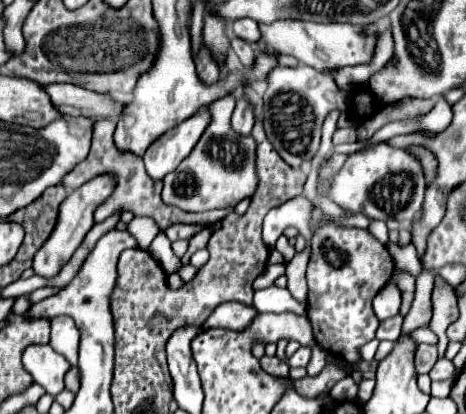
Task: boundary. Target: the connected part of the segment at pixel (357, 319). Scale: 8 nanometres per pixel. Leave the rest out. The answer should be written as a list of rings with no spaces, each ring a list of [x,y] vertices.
[[[313,209],[313,237],[307,265],[307,319],[313,327],[317,345],[347,363],[359,363],[359,349],[375,339],[377,317],[373,313],[373,297],[387,285],[395,271],[395,263],[385,245],[381,245],[367,229],[339,227],[321,219],[321,211]]]

